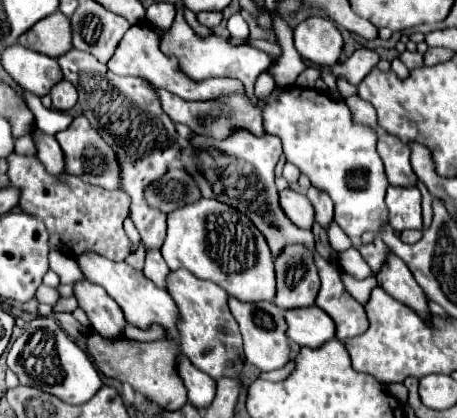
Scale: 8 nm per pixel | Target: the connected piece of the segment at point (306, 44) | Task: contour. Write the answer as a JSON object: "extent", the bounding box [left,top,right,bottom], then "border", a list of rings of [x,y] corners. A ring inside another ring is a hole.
{"extent":[293,16,343,66],"border":[[[309,16],[293,30],[297,52],[321,66],[337,64],[343,48],[343,38],[337,26],[329,18]]]}

